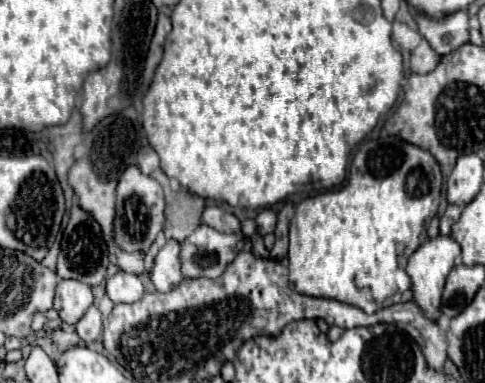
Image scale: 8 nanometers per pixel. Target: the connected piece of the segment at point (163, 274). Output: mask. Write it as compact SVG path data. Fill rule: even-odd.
M168 240L156 260L154 260L154 268L152 268L152 282L156 286L158 292L168 292L172 288L176 288L176 284L182 282L182 260L180 260L180 242L174 242L174 240Z

